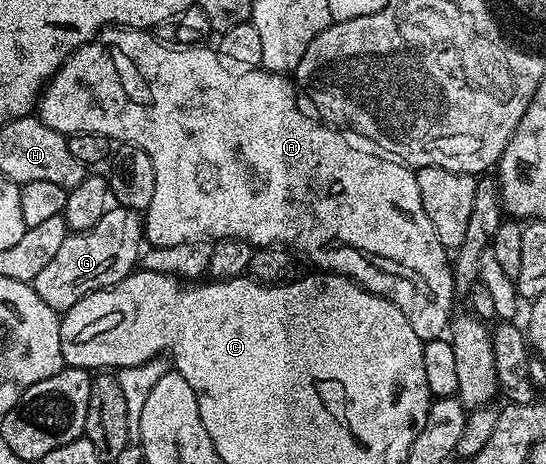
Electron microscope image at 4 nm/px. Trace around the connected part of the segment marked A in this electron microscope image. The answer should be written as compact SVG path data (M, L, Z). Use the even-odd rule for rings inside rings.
M105 28L91 38L84 46L80 46L66 61L63 66L57 68L55 74L52 75L47 86L44 87L38 99L38 117L40 121L45 122L50 128L54 128L62 135L81 134L82 132L94 132L106 136L113 143L127 144L129 146L137 146L142 148L142 152L146 152L146 156L150 156L150 160L154 164L154 200L148 206L146 213L143 215L142 221L144 223L143 237L146 239L149 247L153 246L173 246L174 244L182 244L183 242L198 242L201 240L219 240L221 238L237 238L243 242L250 243L253 248L276 248L284 247L291 248L297 255L305 254L310 261L313 262L313 267L319 268L324 272L331 272L334 274L343 274L344 277L352 279L353 282L369 290L372 294L381 294L386 300L394 303L402 312L402 316L406 316L406 320L410 320L410 328L414 328L414 332L418 332L418 336L422 340L430 338L441 337L449 329L450 323L454 317L454 309L452 310L452 298L454 299L454 279L452 277L453 263L450 261L449 251L442 244L442 240L438 240L438 232L434 232L434 224L430 224L430 216L426 216L426 212L422 208L422 196L418 192L418 180L415 173L409 167L405 166L403 162L391 157L381 156L379 153L367 154L364 150L359 150L356 146L351 146L346 139L343 138L339 129L333 128L331 125L323 124L319 126L312 118L307 118L302 111L296 107L296 93L298 94L297 87L285 75L273 74L270 70L263 68L244 68L239 72L241 74L231 74L227 70L229 67L222 61L221 55L215 49L207 50L207 45L201 44L198 46L164 46L160 41L155 38L148 30L133 30L131 28ZM252 170L256 174L260 174L260 178L265 182L268 187L265 188L261 194L255 194L252 191Z

